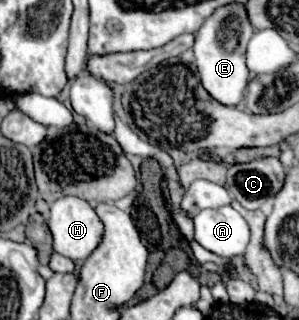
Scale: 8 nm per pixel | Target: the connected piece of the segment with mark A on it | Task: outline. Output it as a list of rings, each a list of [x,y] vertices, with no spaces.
[[[230,205],[218,209],[202,209],[194,215],[194,235],[196,241],[216,253],[218,257],[238,257],[244,255],[250,229],[242,215]]]

